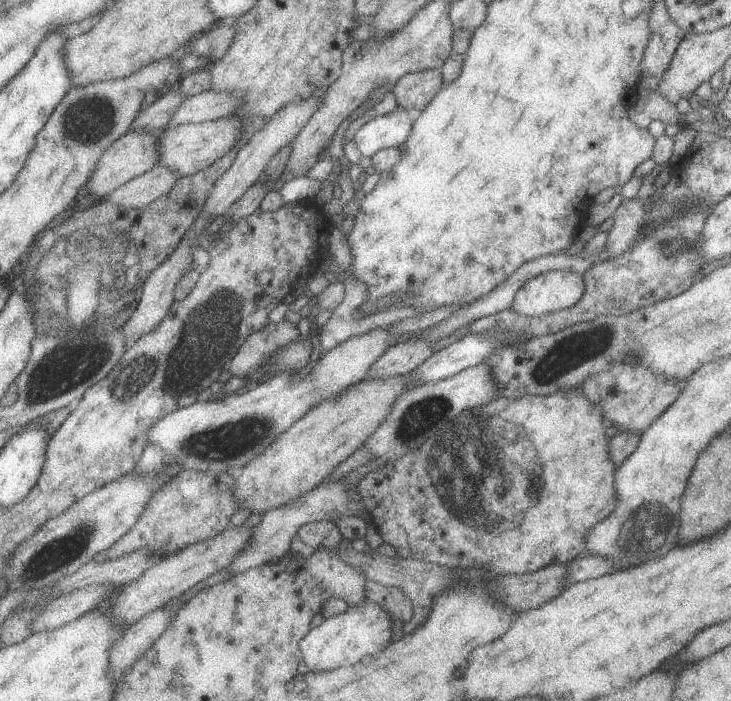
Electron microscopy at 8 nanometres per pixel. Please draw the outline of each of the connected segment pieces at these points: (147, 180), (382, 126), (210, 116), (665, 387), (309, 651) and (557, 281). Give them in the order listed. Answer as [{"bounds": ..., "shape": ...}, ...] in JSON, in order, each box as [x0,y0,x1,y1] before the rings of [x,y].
[{"bounds":[103,165,183,208],"shape":[[[159,165],[134,178],[131,182],[127,182],[125,186],[117,188],[103,200],[124,208],[147,207],[171,192],[175,188],[175,184],[179,184],[181,178],[183,176],[179,176],[179,172],[173,172],[167,166]]]},{"bounds":[349,107,416,157],"shape":[[[398,107],[391,113],[361,121],[349,135],[362,156],[372,157],[383,148],[401,146],[413,134],[416,115]]]},{"bounds":[170,89,241,126],"shape":[[[214,89],[187,97],[183,106],[175,110],[170,126],[187,123],[202,123],[237,114],[241,100],[231,92],[217,92]]]},{"bounds":[581,360,685,432],"shape":[[[627,360],[627,364],[617,364],[611,372],[597,372],[583,380],[581,390],[591,404],[599,406],[599,412],[607,424],[615,424],[617,428],[627,432],[645,430],[651,422],[661,414],[685,388],[685,380],[669,380],[659,376],[657,372],[647,372],[635,360]]]},{"bounds":[301,597,395,672],"shape":[[[368,597],[361,604],[351,604],[344,613],[326,618],[301,640],[305,664],[313,672],[323,672],[341,666],[355,666],[365,656],[377,656],[391,644],[393,621],[395,616],[391,612],[387,612],[379,602],[373,602]]]},{"bounds":[512,270,586,318],"shape":[[[551,270],[545,274],[539,274],[535,278],[531,278],[521,290],[516,294],[515,300],[512,304],[512,309],[523,316],[531,318],[543,316],[551,312],[563,311],[571,308],[579,302],[579,299],[586,292],[586,282],[579,272],[573,270]]]}]

